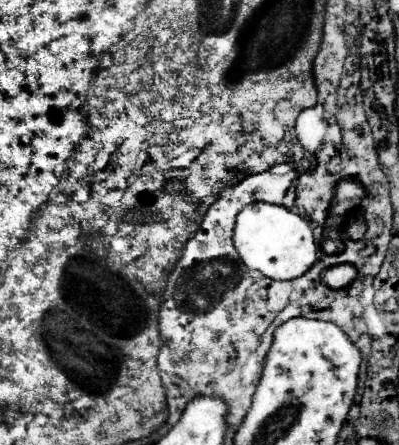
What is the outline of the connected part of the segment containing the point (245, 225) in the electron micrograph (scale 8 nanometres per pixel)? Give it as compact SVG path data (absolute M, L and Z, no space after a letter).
M253 202L237 214L233 244L243 264L251 270L259 270L273 280L293 280L303 276L317 260L317 246L309 224L285 206Z

